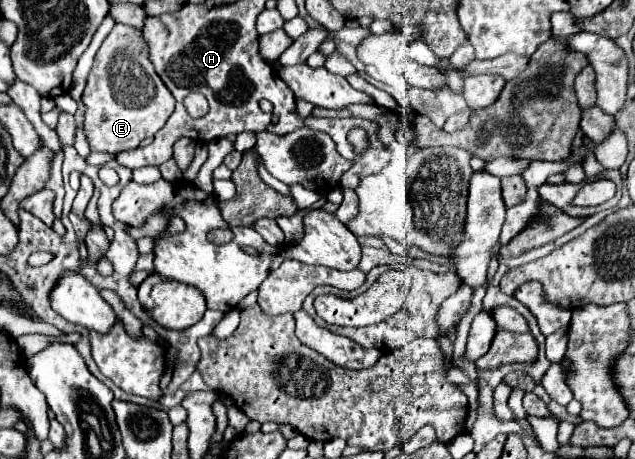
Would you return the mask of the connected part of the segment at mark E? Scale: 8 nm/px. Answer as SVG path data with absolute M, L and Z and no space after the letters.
M117 23L97 51L85 91L83 131L91 151L119 155L137 149L145 137L153 137L171 117L175 107L173 95L167 91L153 63L149 61L147 43L139 29Z

